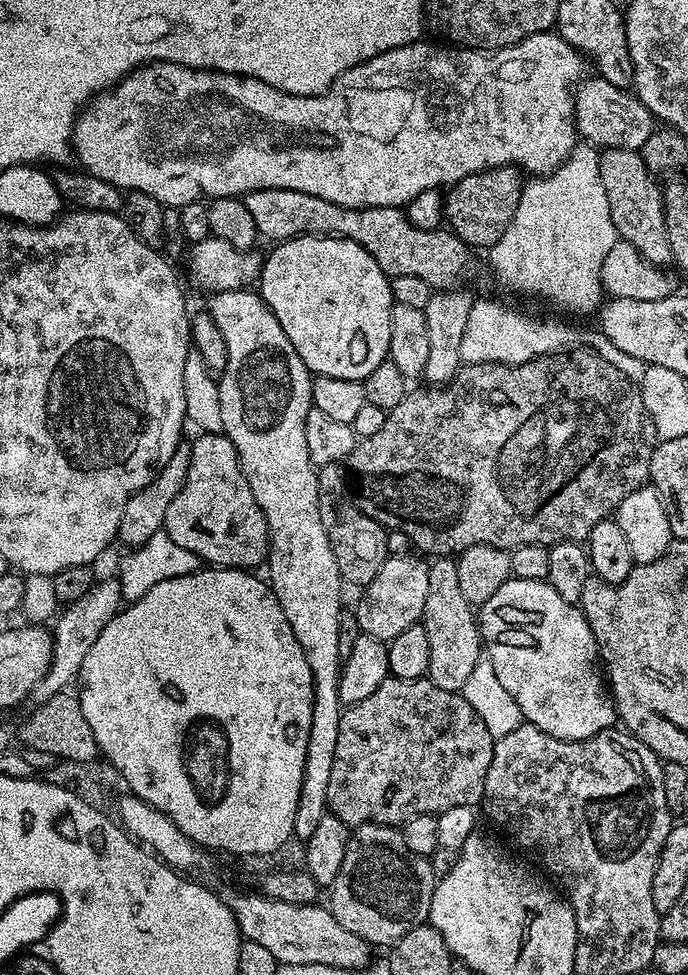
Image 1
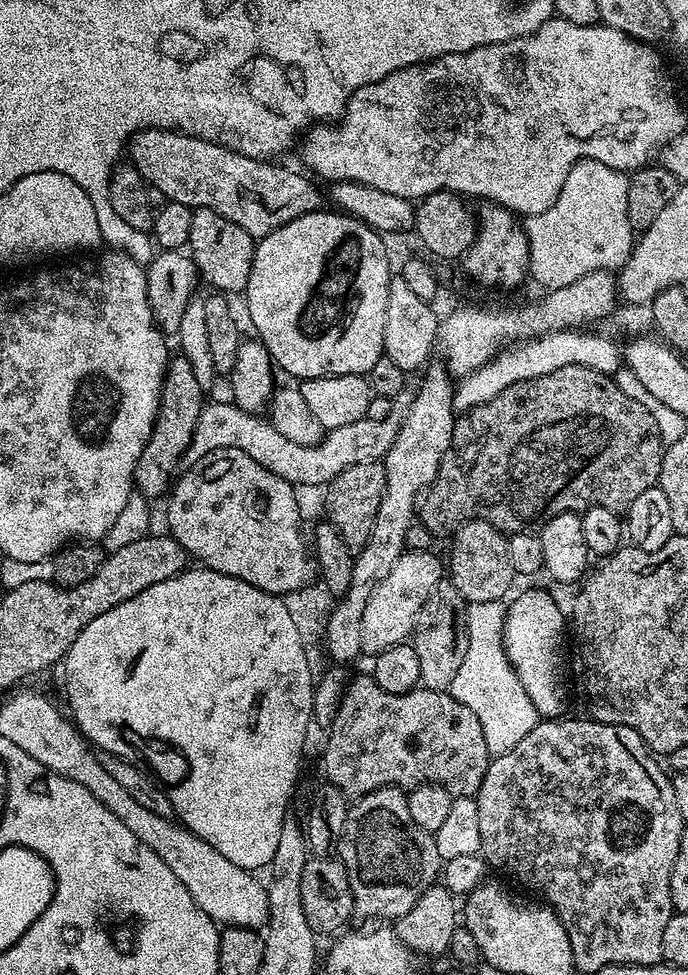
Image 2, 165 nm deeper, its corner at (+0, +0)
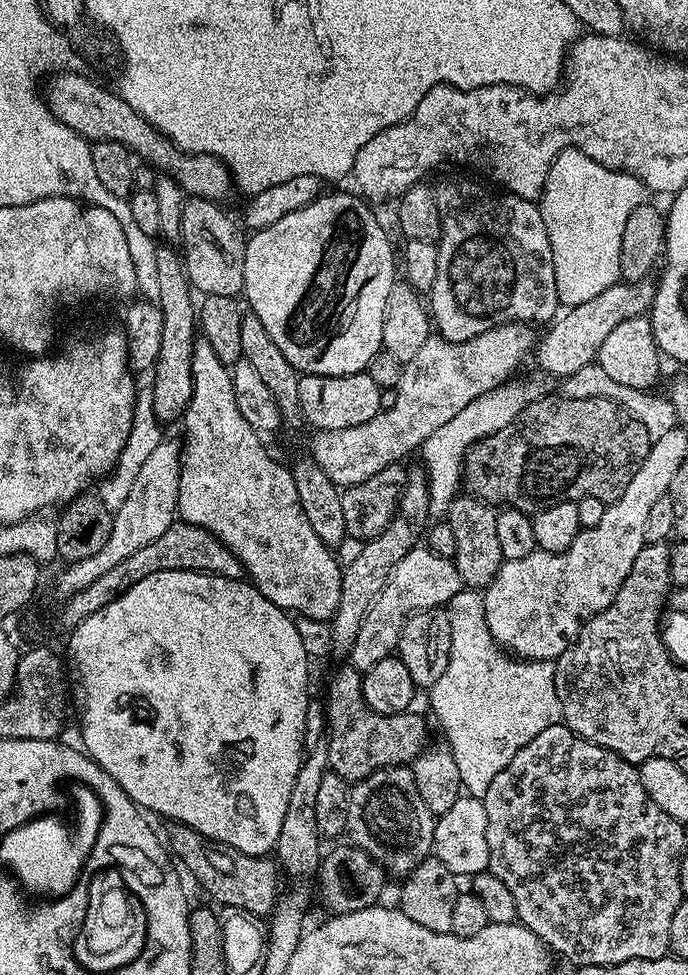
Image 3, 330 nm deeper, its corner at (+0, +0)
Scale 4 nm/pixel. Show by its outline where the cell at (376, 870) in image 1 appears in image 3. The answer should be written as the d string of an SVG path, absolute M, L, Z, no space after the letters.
M396 764L393 768L383 768L370 774L364 780L355 781L348 793L348 823L346 836L355 847L361 848L375 864L379 864L389 877L404 878L424 859L433 855L432 839L436 817L422 802L422 794L418 794L418 786L414 786L414 774L411 767Z

